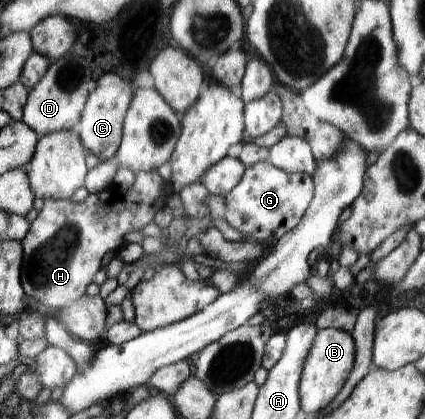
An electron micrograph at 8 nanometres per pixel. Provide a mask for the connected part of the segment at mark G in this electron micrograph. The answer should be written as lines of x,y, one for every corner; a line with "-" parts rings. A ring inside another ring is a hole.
259,162
246,167
242,181
224,197
227,203
224,219
233,229
248,234
252,241
275,243
275,239
285,237
302,221
313,201
314,180
306,173
291,174
269,162

